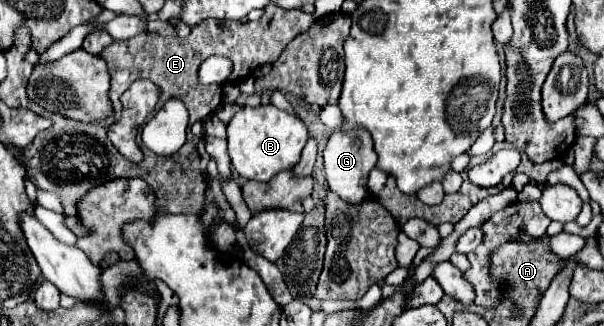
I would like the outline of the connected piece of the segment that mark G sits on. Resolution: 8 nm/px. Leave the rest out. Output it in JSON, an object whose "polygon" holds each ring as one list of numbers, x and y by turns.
{"polygon":[[351,128,351,130,335,130,327,146,323,150,325,160,325,174,327,182,333,192,337,192,343,200,351,204,359,204,367,194,367,176,377,164,377,154,373,150,373,140,365,128]]}

